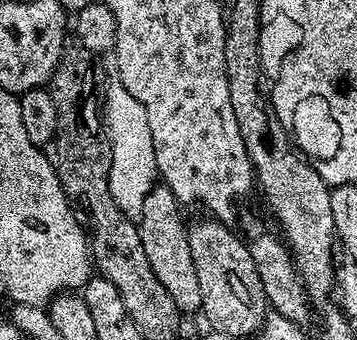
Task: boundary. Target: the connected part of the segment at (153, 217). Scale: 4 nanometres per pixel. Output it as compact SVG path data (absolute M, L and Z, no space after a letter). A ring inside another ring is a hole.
M159 183L145 198L141 208L141 242L143 251L147 251L147 263L151 263L151 271L155 271L155 279L159 279L163 291L167 291L179 314L196 314L201 307L199 275L195 275L195 259L191 259L191 243L186 222L181 222L181 213L177 210L177 196L166 185Z

